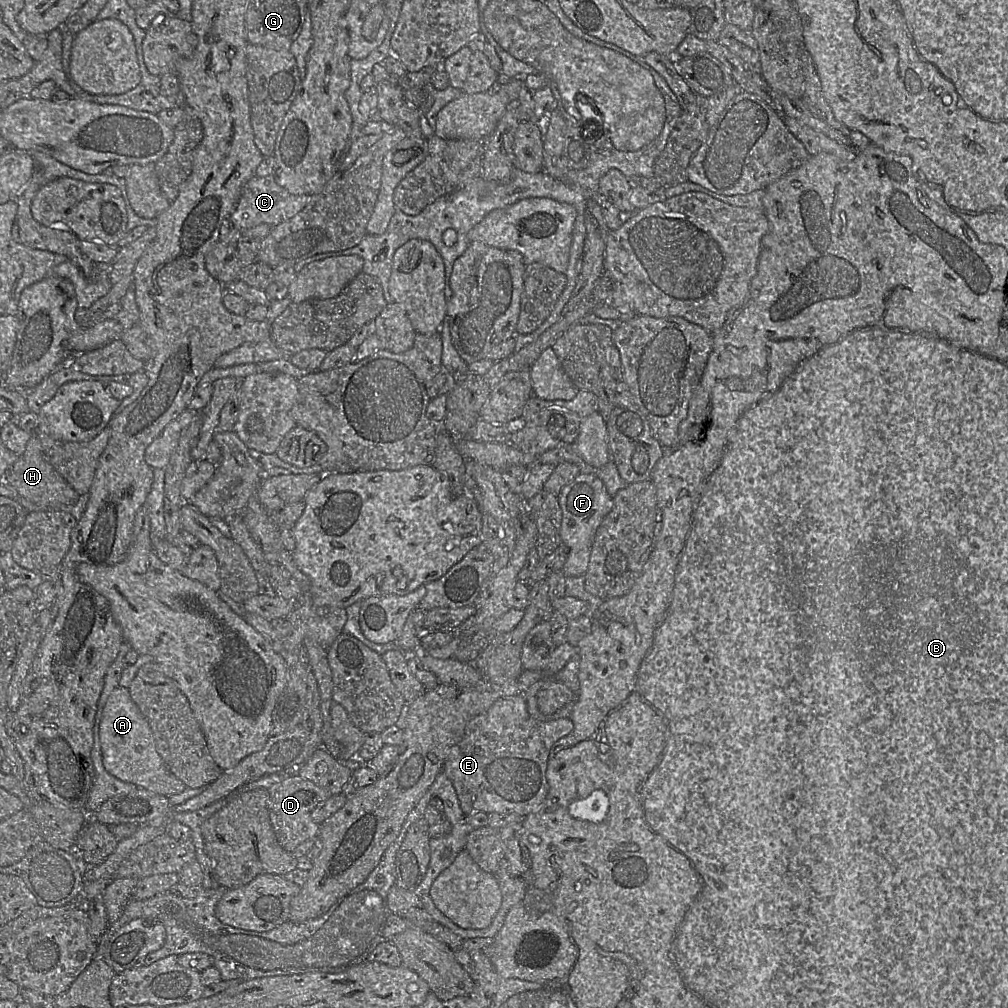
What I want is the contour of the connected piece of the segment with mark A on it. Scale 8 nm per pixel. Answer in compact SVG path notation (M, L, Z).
M117 686L110 694L103 708L99 739L104 768L116 778L168 799L186 789L158 753L151 727L131 699L128 688Z

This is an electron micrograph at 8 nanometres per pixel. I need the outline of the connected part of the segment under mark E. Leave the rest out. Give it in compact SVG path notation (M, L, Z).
M523 694L505 697L496 701L485 713L472 718L466 725L462 740L454 745L447 755L443 772L452 782L463 813L476 812L517 814L525 817L536 811L548 793L546 769L552 747L573 730L570 718L540 721L533 718L527 709Z

